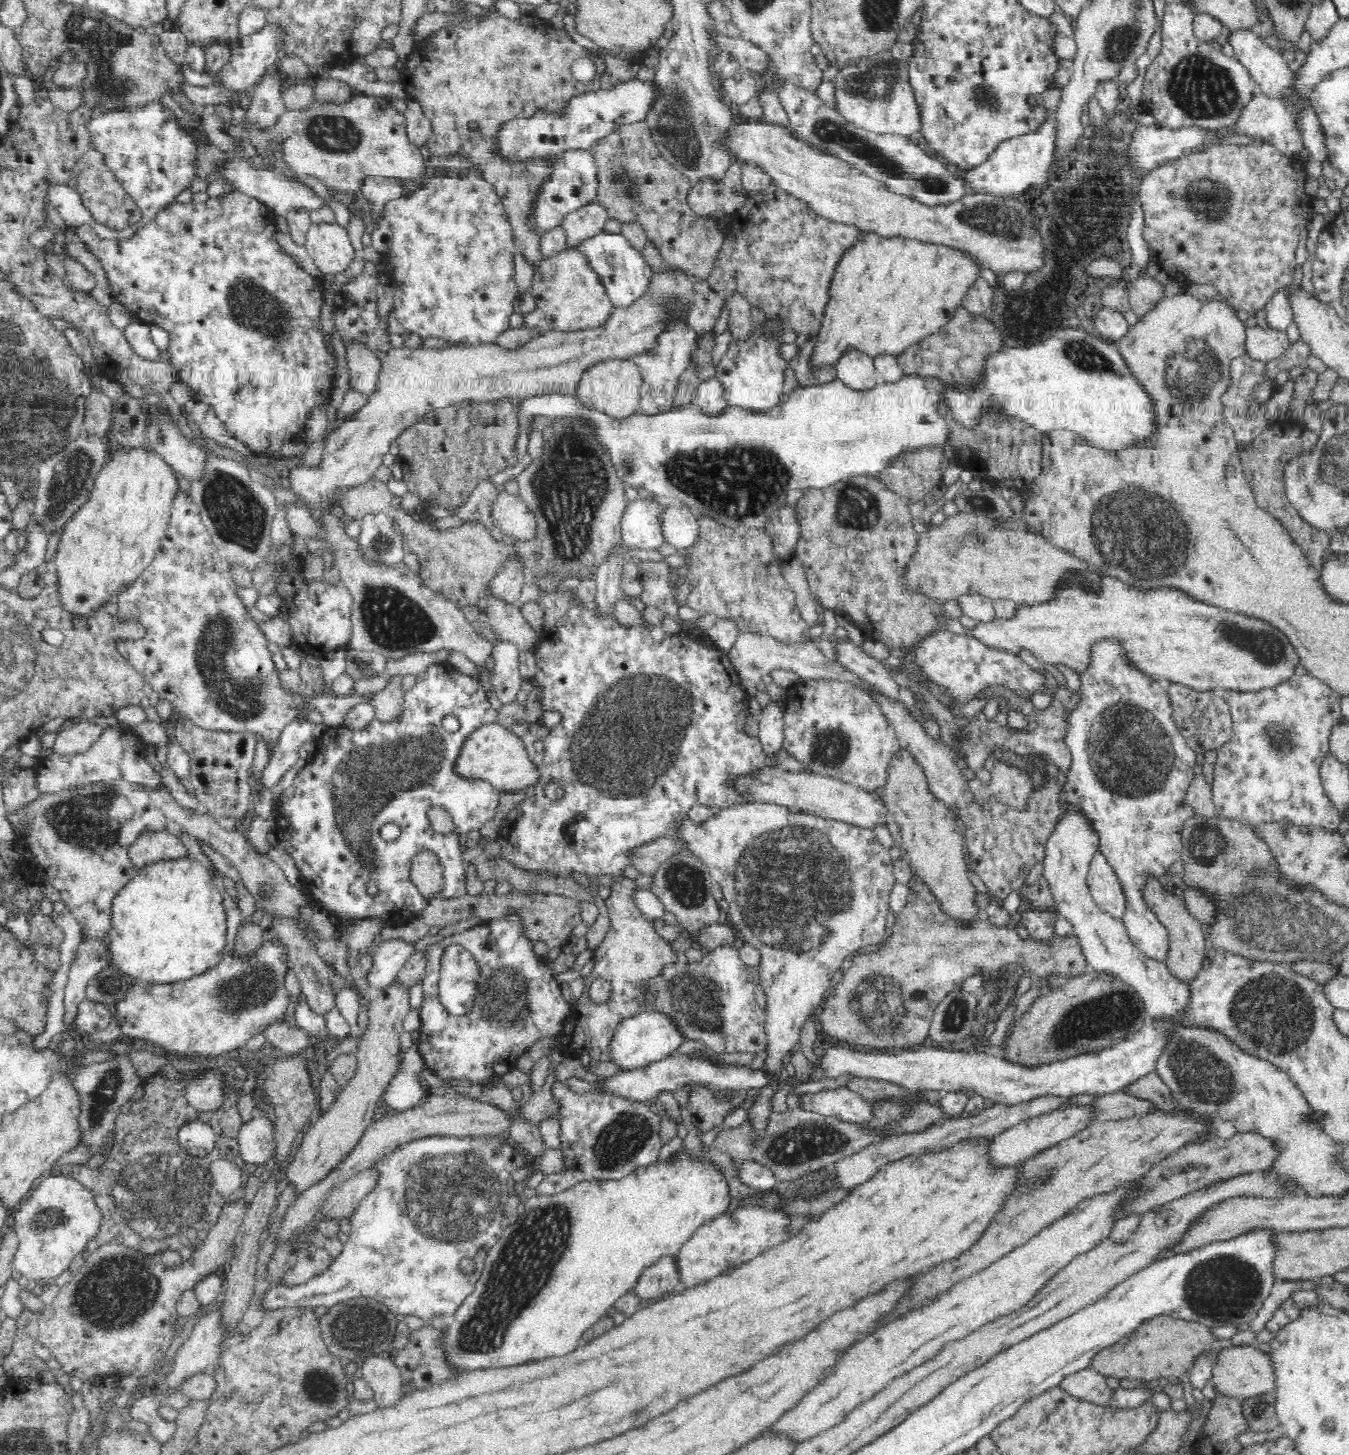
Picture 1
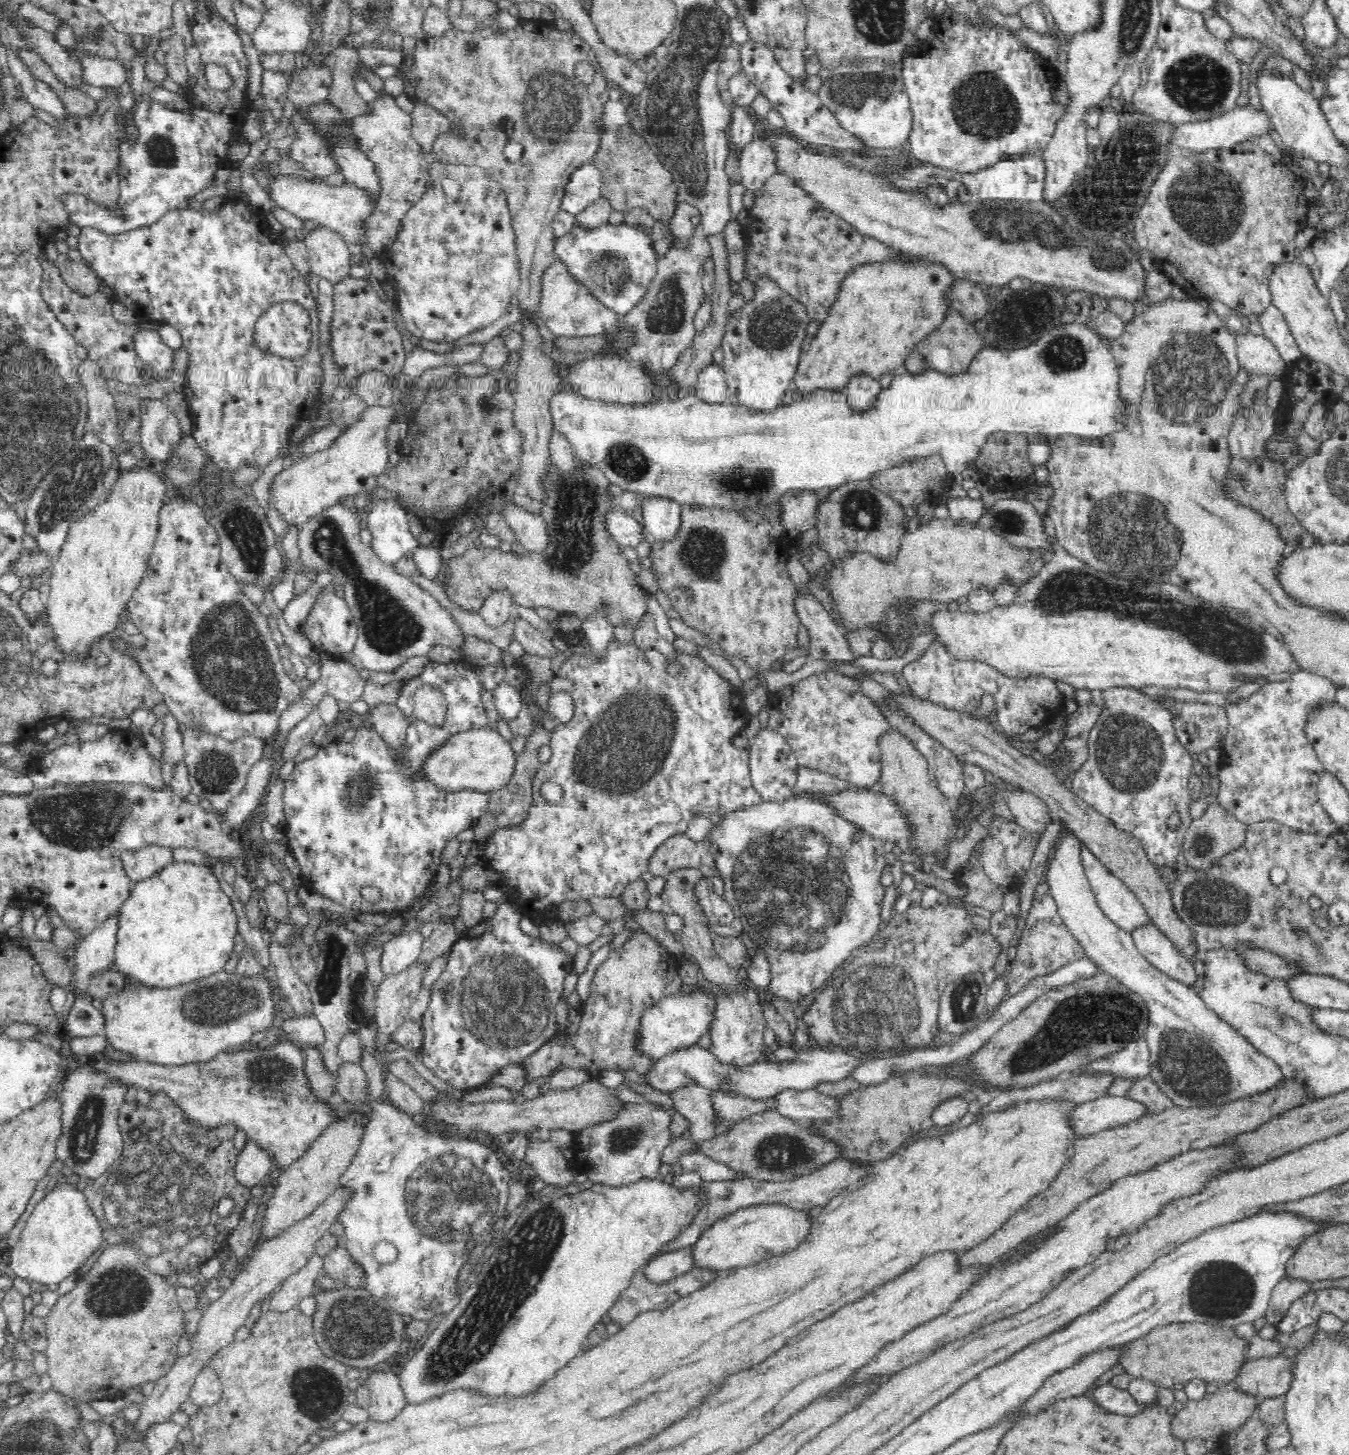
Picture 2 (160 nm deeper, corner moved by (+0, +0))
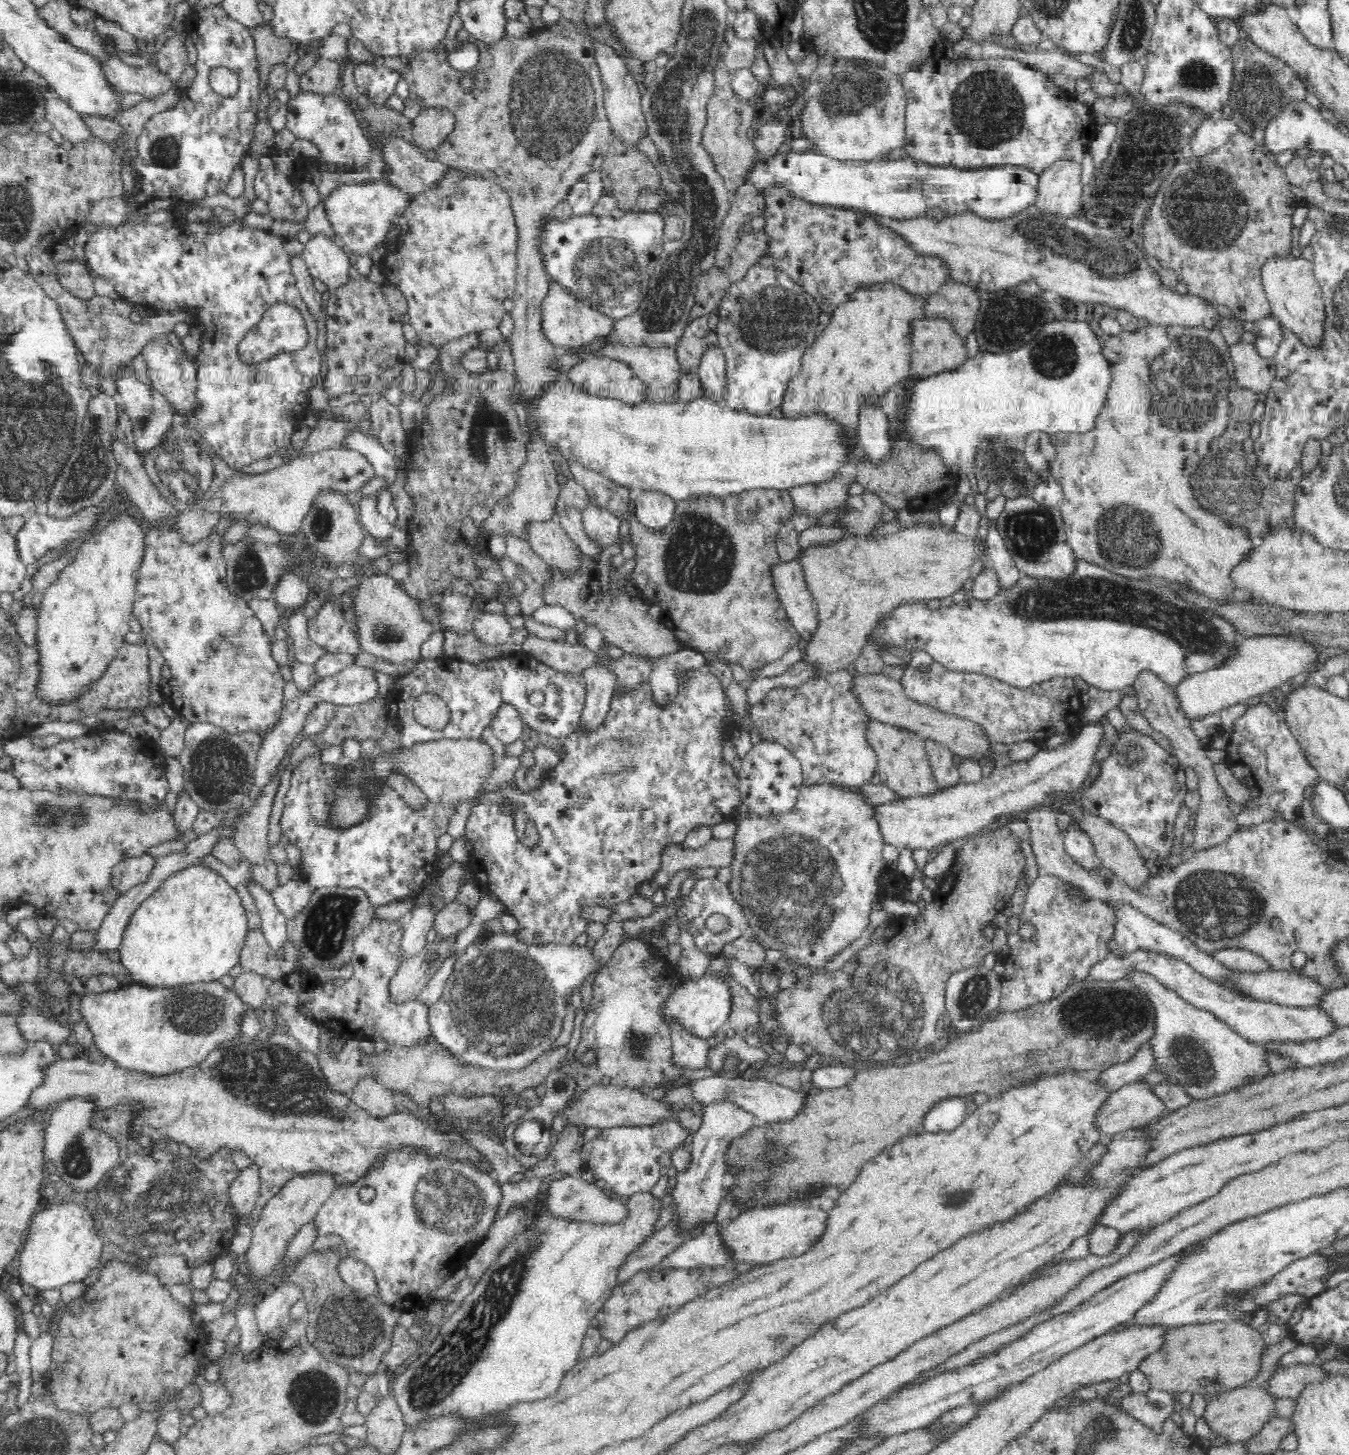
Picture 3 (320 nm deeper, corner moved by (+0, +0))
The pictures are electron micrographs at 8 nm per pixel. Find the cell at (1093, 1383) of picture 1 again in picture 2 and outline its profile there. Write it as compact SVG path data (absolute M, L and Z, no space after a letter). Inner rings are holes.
M1109 1383L1102 1384L1102 1386L1092 1384L1089 1393L1100 1407L1113 1414L1134 1416L1143 1408L1134 1403L1128 1390L1118 1390Z

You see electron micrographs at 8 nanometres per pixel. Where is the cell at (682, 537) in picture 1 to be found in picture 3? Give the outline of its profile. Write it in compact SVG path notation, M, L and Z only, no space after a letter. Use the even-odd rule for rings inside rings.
M638 492L633 500L635 518L649 529L666 528L675 516L676 502L660 492Z

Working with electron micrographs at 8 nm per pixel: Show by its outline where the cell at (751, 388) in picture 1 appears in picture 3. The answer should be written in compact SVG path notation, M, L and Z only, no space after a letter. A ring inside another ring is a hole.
M770 256L762 257L742 280L732 283L725 292L720 306L717 336L725 356L726 390L723 403L733 409L742 409L753 415L767 415L781 406L790 379L802 369L802 358L815 339L821 311L815 300L794 284L775 267Z

